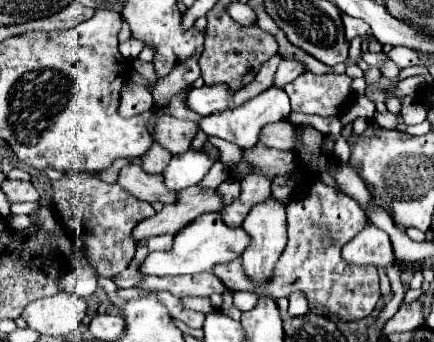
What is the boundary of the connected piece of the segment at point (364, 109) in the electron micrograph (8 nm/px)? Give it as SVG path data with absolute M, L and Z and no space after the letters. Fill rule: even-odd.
M357 96L357 98L349 104L349 108L343 112L341 122L347 124L347 122L351 122L351 120L355 120L355 118L371 120L373 114L375 114L375 102L373 102L371 98L367 98L367 96Z

